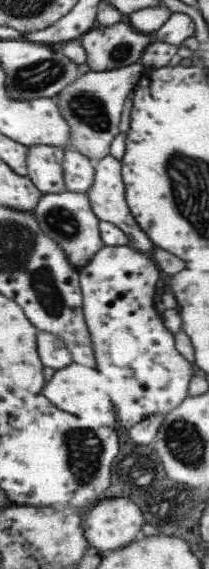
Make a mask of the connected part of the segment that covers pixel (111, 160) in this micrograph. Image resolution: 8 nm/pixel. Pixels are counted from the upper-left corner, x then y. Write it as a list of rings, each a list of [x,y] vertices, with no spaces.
[[[107,155],[104,159],[94,161],[95,183],[87,194],[91,198],[92,209],[101,221],[115,223],[120,229],[126,232],[130,238],[130,246],[140,249],[144,253],[153,253],[156,248],[155,242],[148,237],[148,234],[140,227],[134,214],[131,212],[127,202],[126,185],[123,178],[123,162],[112,155]]]

